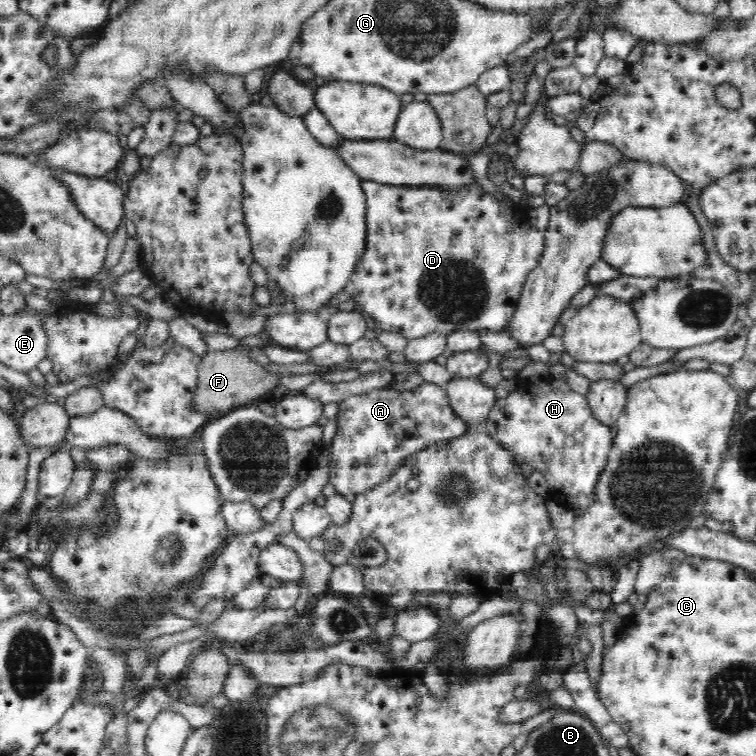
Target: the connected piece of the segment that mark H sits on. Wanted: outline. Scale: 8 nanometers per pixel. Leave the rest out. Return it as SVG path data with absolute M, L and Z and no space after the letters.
M550 377L550 382L538 382L526 392L512 391L506 398L497 398L484 424L484 431L511 452L514 460L530 462L532 468L544 474L550 488L558 488L564 498L568 496L569 512L582 516L593 504L597 481L610 456L614 430L593 415L585 394L572 390L560 379Z

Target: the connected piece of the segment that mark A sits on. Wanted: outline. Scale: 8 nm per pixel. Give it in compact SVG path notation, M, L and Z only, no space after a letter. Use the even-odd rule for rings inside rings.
M426 381L414 390L401 392L390 386L380 387L366 394L348 396L338 403L338 408L335 416L338 427L329 447L331 453L329 482L332 483L338 495L346 497L358 496L379 485L392 476L394 471L398 471L411 454L422 451L434 443L457 439L467 432L467 424L453 414L445 389L441 385Z

